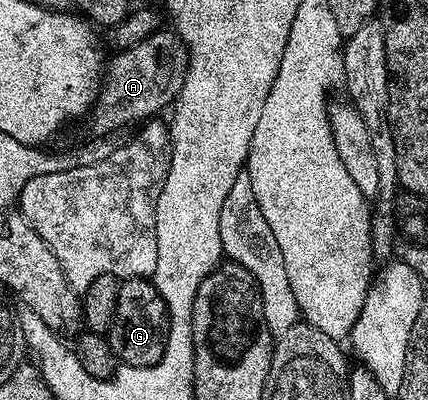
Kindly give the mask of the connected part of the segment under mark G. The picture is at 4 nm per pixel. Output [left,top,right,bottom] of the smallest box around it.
[108,279,170,367]

